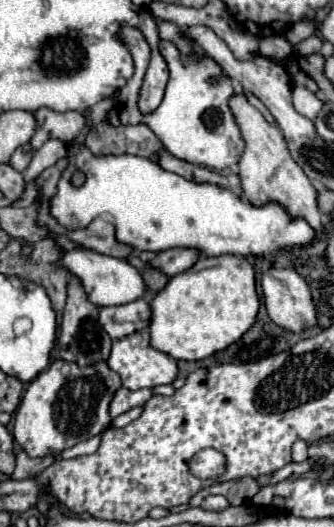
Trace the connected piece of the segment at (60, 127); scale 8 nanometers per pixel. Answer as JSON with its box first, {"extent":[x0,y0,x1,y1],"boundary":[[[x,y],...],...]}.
{"extent":[31,108,85,150],"boundary":[[[39,108],[33,116],[37,120],[37,130],[31,138],[33,150],[41,148],[41,144],[49,138],[57,138],[69,144],[85,126],[85,118],[79,112],[55,112],[51,108]]]}

